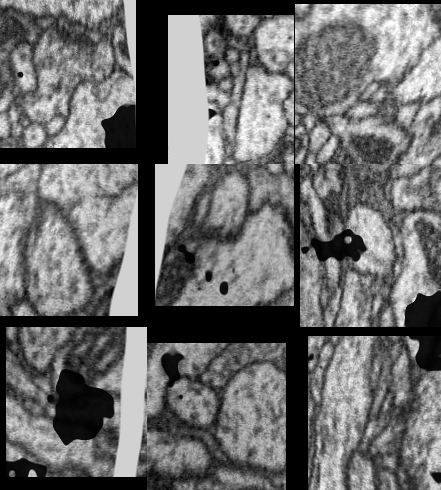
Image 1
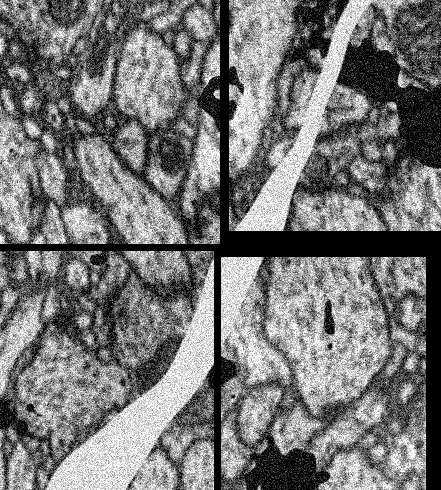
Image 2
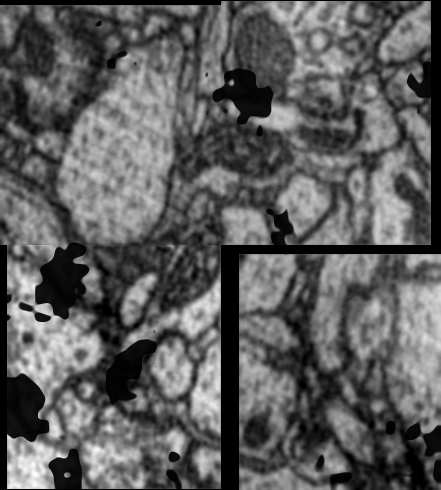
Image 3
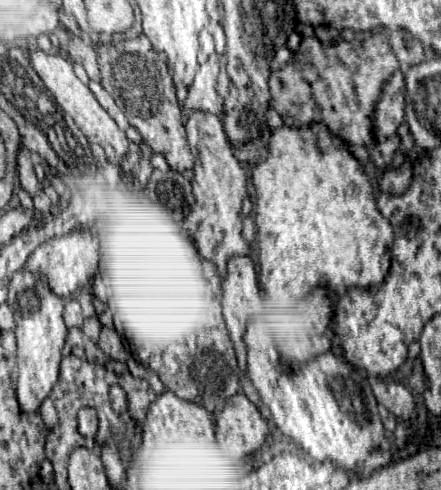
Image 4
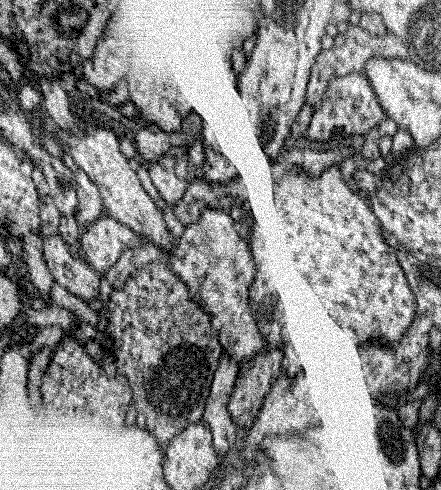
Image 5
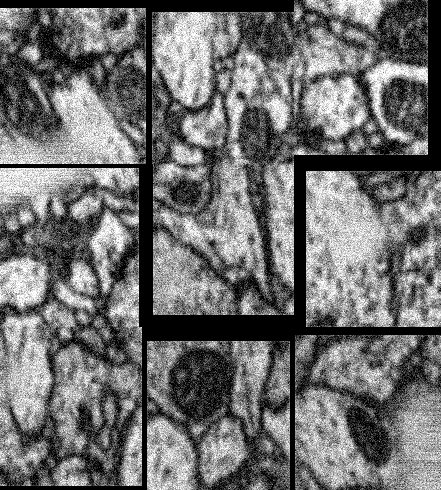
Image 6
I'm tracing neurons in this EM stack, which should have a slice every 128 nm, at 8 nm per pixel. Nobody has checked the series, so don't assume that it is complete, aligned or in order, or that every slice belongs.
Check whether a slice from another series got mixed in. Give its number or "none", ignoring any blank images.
none

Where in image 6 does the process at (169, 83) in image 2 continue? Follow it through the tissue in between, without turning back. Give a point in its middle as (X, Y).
(181, 45)

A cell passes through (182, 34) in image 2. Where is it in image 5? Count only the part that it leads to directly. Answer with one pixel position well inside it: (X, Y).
(238, 61)

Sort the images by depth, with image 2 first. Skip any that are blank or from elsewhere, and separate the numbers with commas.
2, 5, 6, 4, 1, 3

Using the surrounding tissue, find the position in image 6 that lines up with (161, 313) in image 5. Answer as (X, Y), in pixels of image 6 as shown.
(183, 294)

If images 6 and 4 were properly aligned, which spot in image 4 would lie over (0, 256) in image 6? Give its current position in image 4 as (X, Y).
(21, 250)

